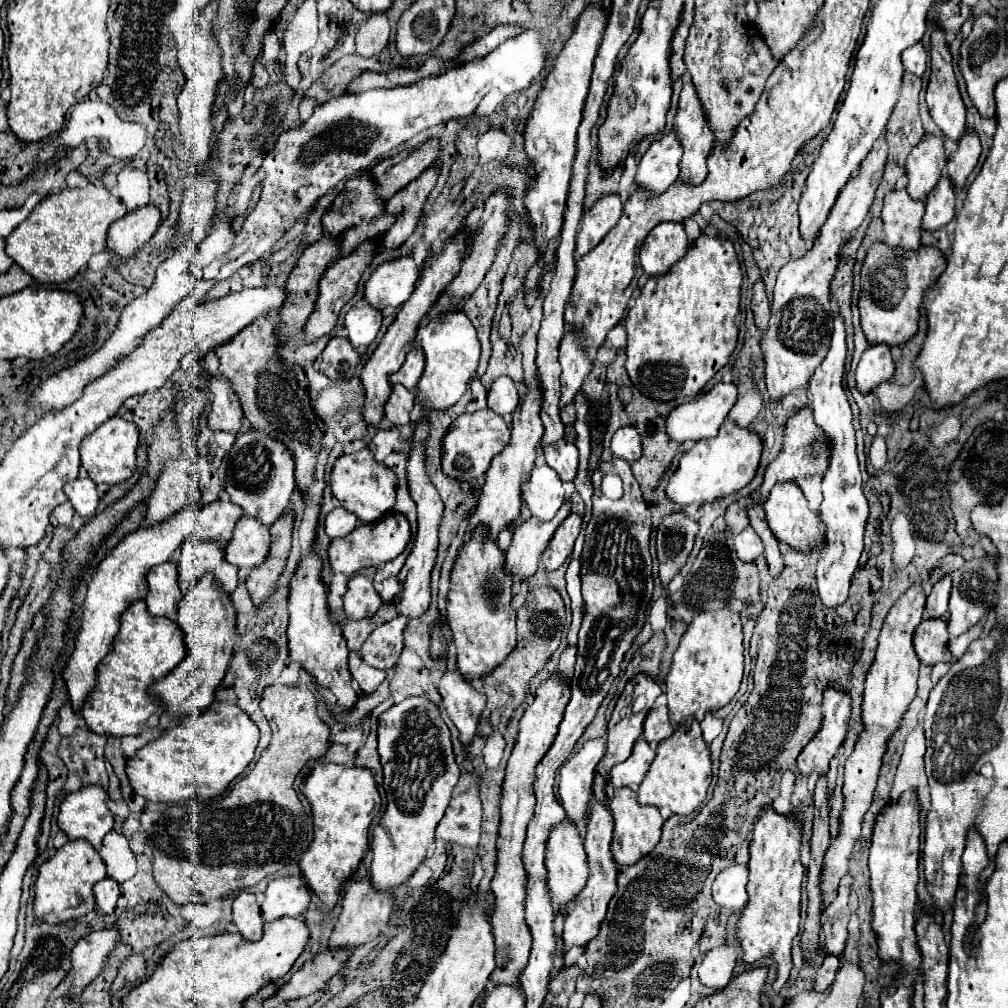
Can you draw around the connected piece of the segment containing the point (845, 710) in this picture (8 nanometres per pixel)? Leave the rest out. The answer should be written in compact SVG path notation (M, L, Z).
M829 685L823 691L823 723L815 737L805 745L801 755L797 757L797 767L801 775L811 775L811 771L819 771L825 775L829 769L829 761L837 753L839 745L845 739L851 721L851 695L845 687Z

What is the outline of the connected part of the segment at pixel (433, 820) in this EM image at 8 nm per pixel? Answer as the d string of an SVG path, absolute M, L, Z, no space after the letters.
M409 697L385 713L379 715L379 755L383 765L383 787L387 791L387 809L379 825L373 831L373 861L371 861L371 885L375 891L393 893L395 887L409 881L409 877L425 861L427 849L435 839L435 827L445 815L445 809L451 801L453 787L459 781L459 767L451 749L451 735L443 723L439 709L425 697Z

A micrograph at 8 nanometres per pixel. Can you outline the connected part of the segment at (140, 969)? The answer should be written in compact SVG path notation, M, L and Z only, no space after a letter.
M133 955L133 957L129 957L129 959L123 963L119 975L115 977L115 981L113 981L113 985L111 985L111 997L113 997L117 991L121 991L125 985L133 983L133 979L141 979L143 973L145 973L145 957L143 957L143 955Z

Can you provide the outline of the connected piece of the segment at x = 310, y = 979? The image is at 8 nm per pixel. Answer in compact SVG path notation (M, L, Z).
M349 951L319 953L313 961L307 961L297 973L293 973L291 981L285 983L283 987L279 987L277 993L273 995L273 999L287 1003L287 1001L301 999L311 993L323 991L327 981L343 967L347 957L349 957Z

